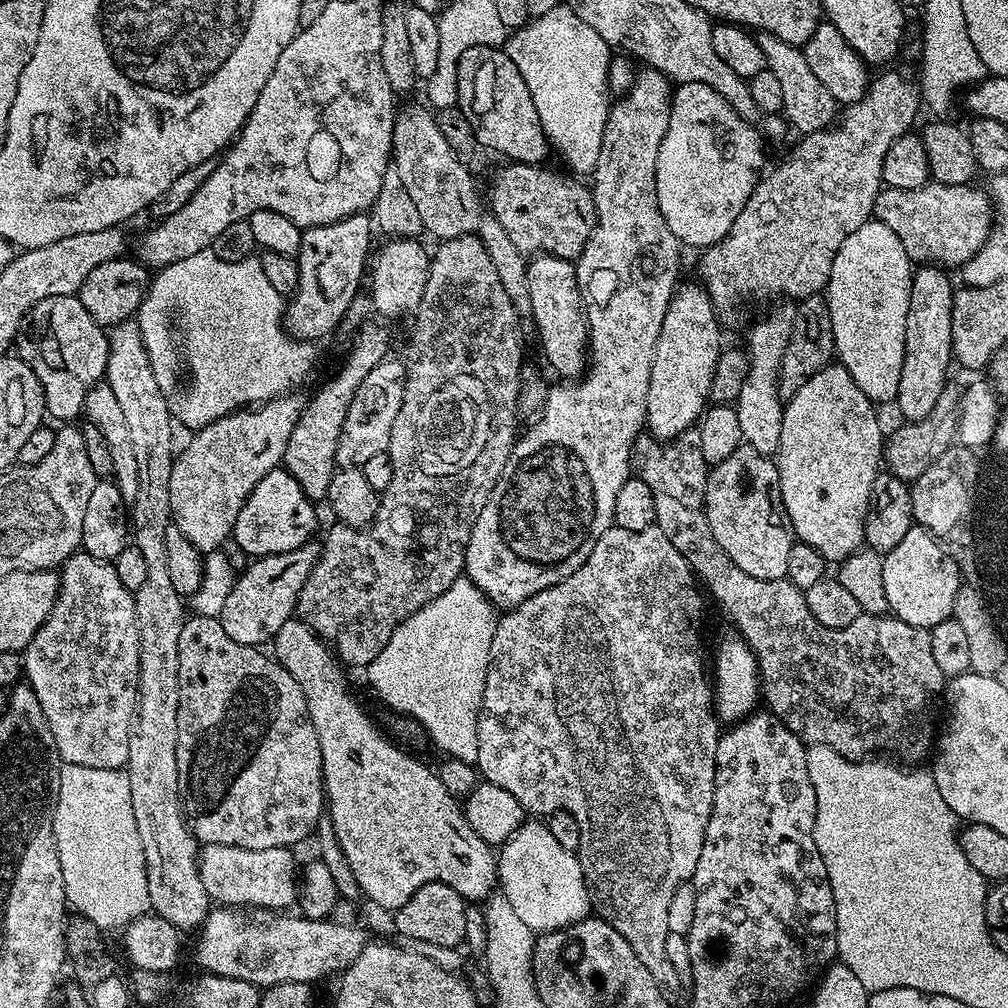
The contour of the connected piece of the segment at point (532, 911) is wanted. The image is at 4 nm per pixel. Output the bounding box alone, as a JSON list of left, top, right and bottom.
[502,822,593,933]

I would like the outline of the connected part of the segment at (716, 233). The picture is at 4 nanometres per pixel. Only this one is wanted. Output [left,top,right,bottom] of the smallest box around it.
[656,82,764,250]

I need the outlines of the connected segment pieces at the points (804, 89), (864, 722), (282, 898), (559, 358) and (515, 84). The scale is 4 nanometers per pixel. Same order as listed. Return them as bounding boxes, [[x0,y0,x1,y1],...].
[[756,32,838,134],[638,438,946,766],[200,843,298,911],[526,254,590,374],[456,44,550,164]]

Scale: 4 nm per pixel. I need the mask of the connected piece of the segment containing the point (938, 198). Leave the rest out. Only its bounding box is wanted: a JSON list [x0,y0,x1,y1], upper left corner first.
[872,182,994,269]

